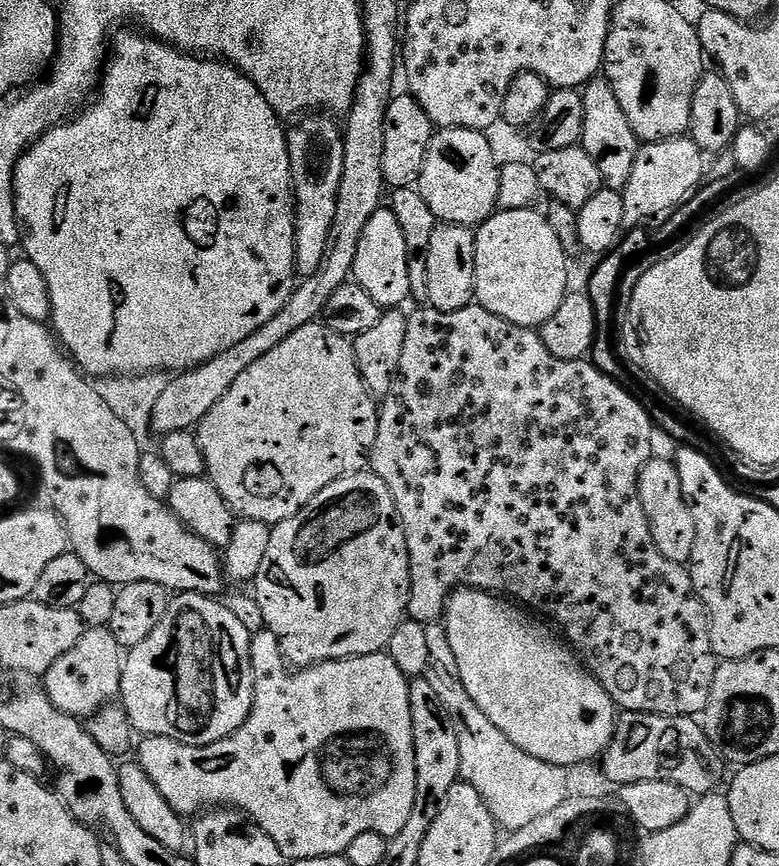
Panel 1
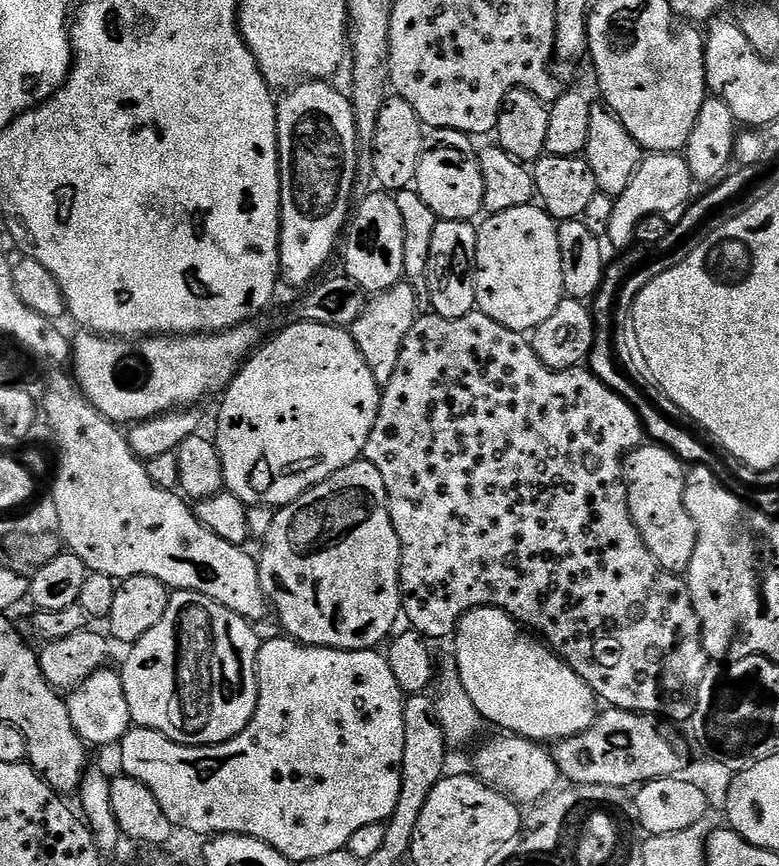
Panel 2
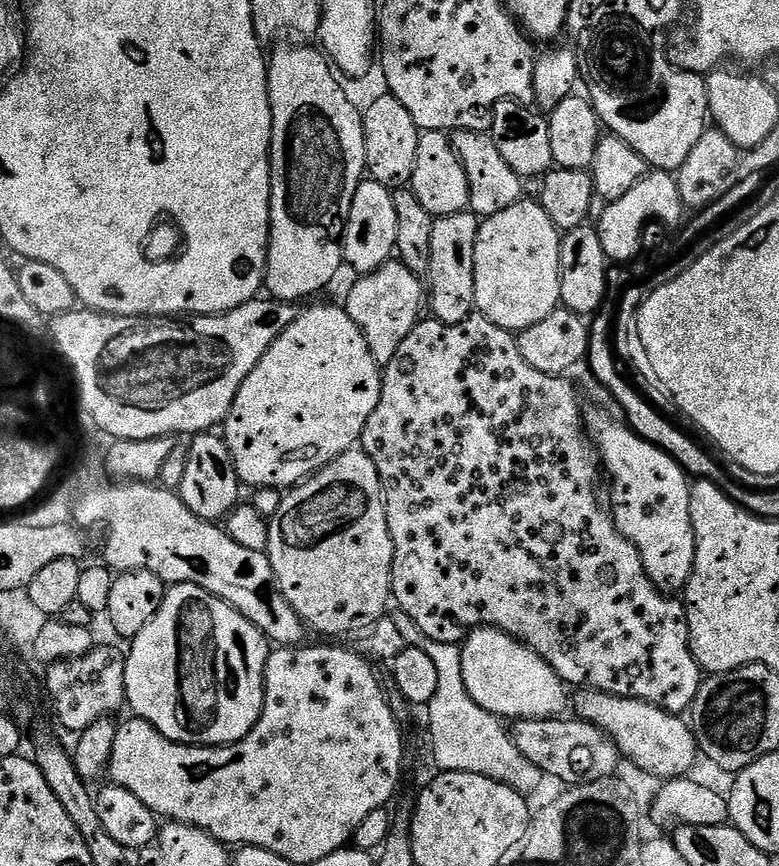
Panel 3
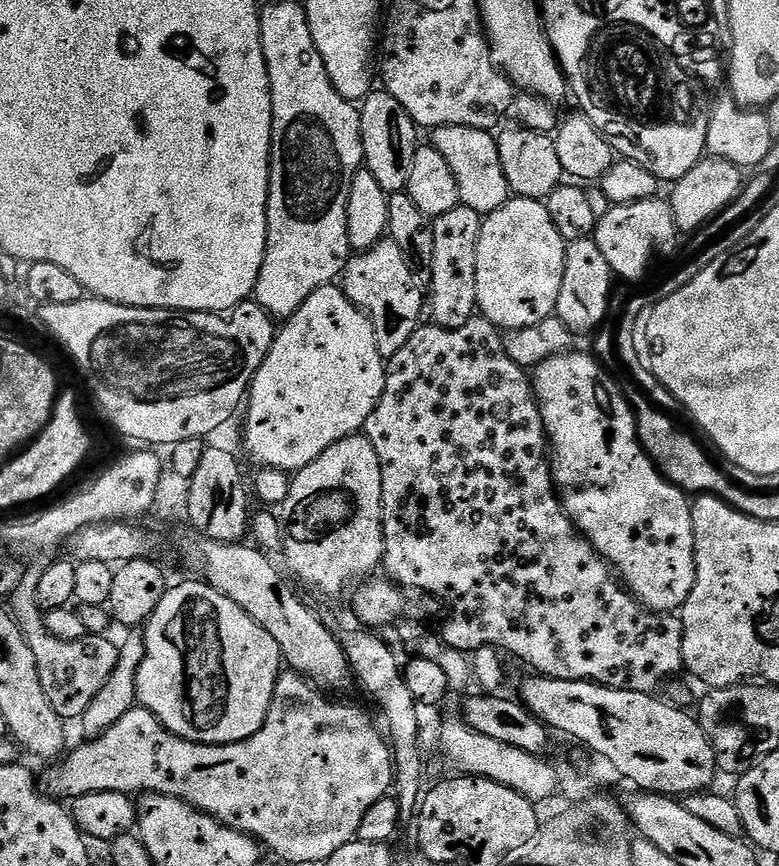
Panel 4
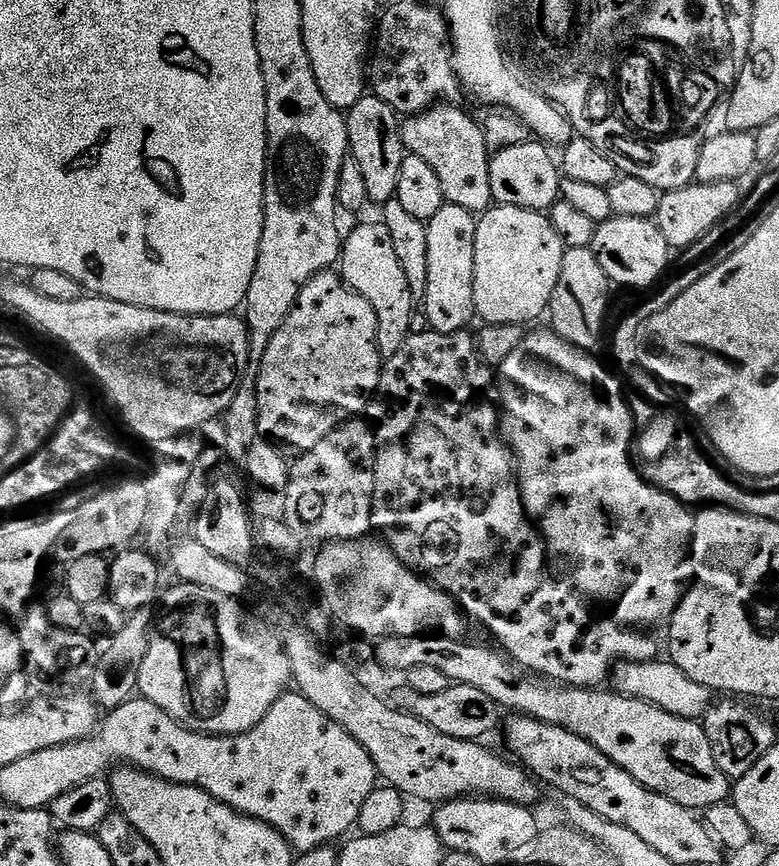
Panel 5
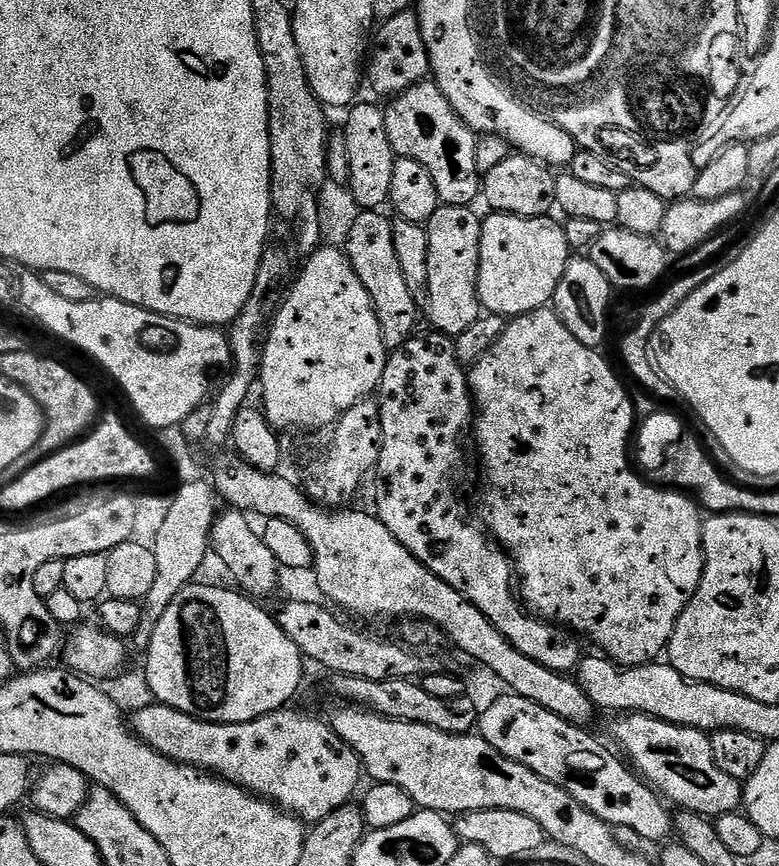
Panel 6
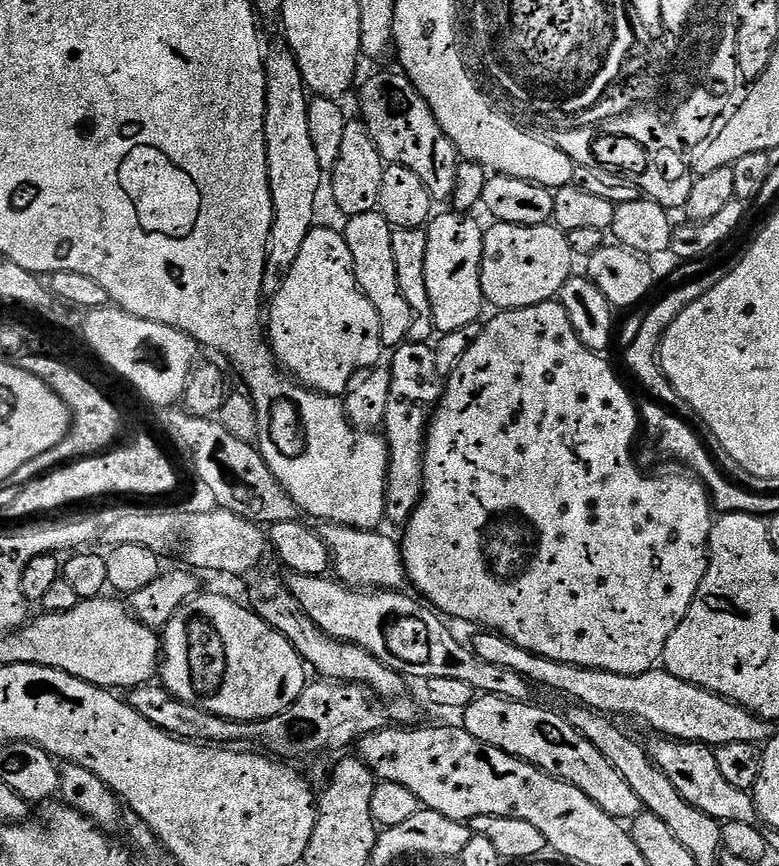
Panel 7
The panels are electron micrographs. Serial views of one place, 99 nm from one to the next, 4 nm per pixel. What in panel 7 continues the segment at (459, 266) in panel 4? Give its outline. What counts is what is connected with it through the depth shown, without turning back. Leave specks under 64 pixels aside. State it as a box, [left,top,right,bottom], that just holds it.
[426,210,486,334]

